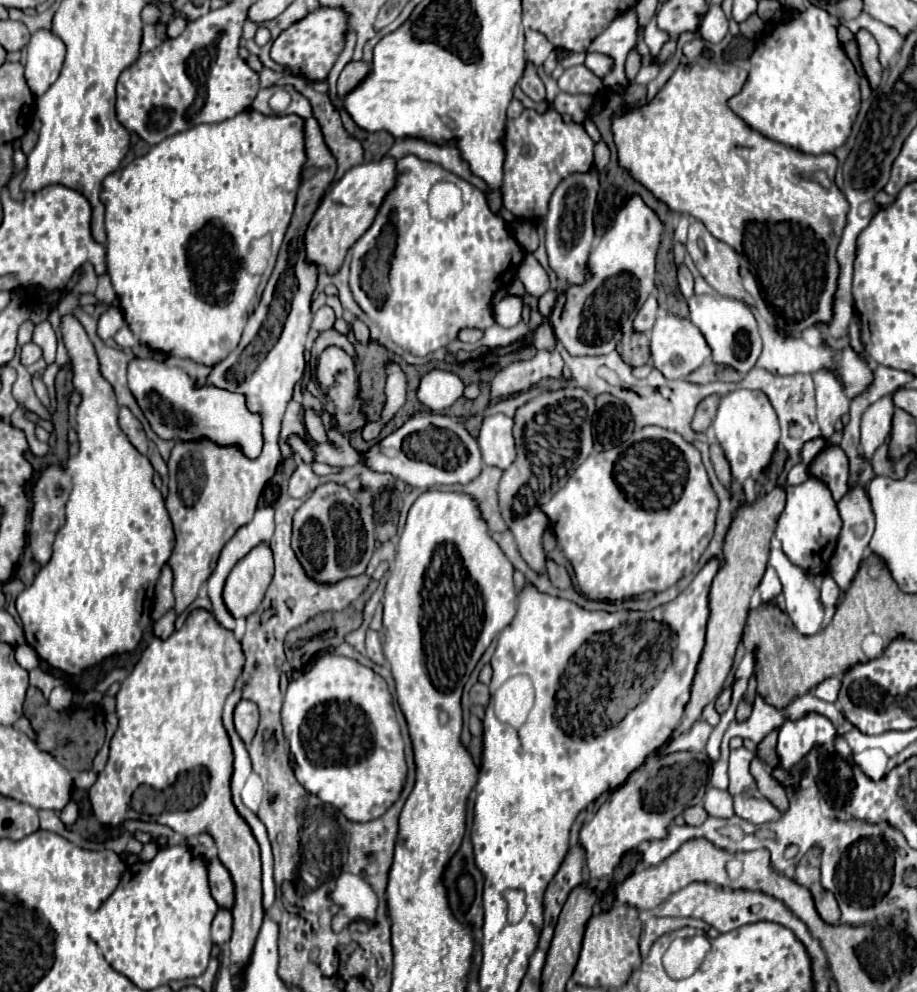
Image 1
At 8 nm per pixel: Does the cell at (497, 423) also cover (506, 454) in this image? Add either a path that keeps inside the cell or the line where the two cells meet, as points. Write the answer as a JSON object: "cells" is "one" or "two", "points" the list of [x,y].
{"cells":"one","points":[[500,439]]}

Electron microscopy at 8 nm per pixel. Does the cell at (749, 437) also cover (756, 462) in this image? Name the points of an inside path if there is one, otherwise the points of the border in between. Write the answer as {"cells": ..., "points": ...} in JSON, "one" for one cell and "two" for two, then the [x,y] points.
{"cells":"one","points":[[751,451]]}

